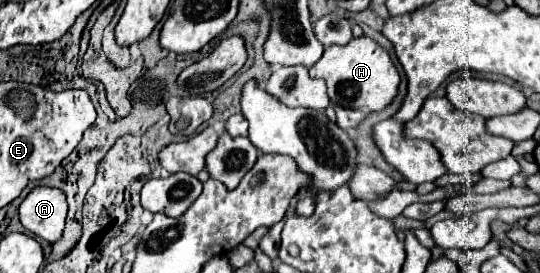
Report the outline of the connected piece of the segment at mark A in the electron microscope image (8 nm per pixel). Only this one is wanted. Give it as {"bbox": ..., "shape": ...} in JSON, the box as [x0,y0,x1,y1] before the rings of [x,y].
{"bbox":[20,188,66,244],"shape":[[[34,188],[24,202],[20,204],[20,222],[22,226],[38,236],[54,244],[64,230],[66,220],[66,196],[58,188]]]}

